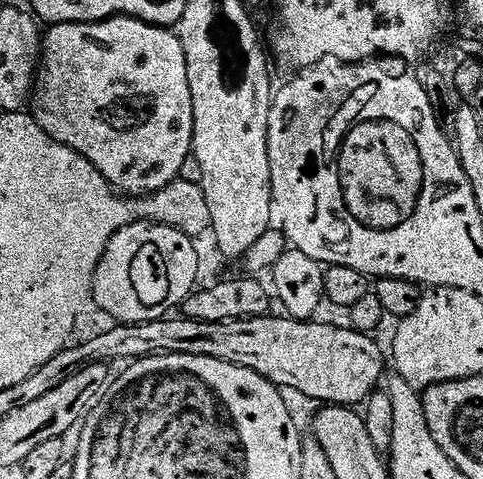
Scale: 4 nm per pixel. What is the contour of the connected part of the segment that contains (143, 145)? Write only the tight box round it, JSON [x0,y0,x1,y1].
[30,17,194,197]

